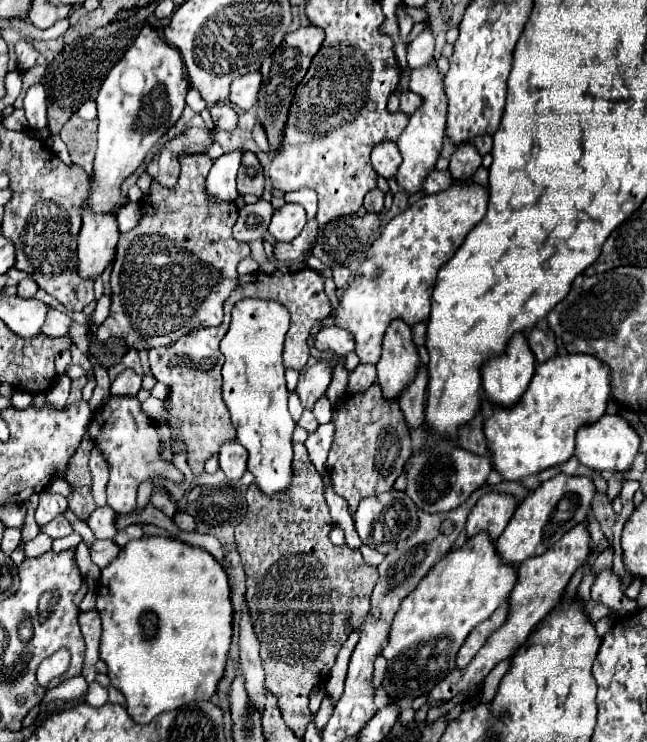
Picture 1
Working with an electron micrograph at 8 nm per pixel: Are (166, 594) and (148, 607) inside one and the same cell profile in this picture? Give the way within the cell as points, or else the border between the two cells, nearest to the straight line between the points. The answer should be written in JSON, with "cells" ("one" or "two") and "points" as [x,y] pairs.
{"cells":"one","points":[[155,599]]}

